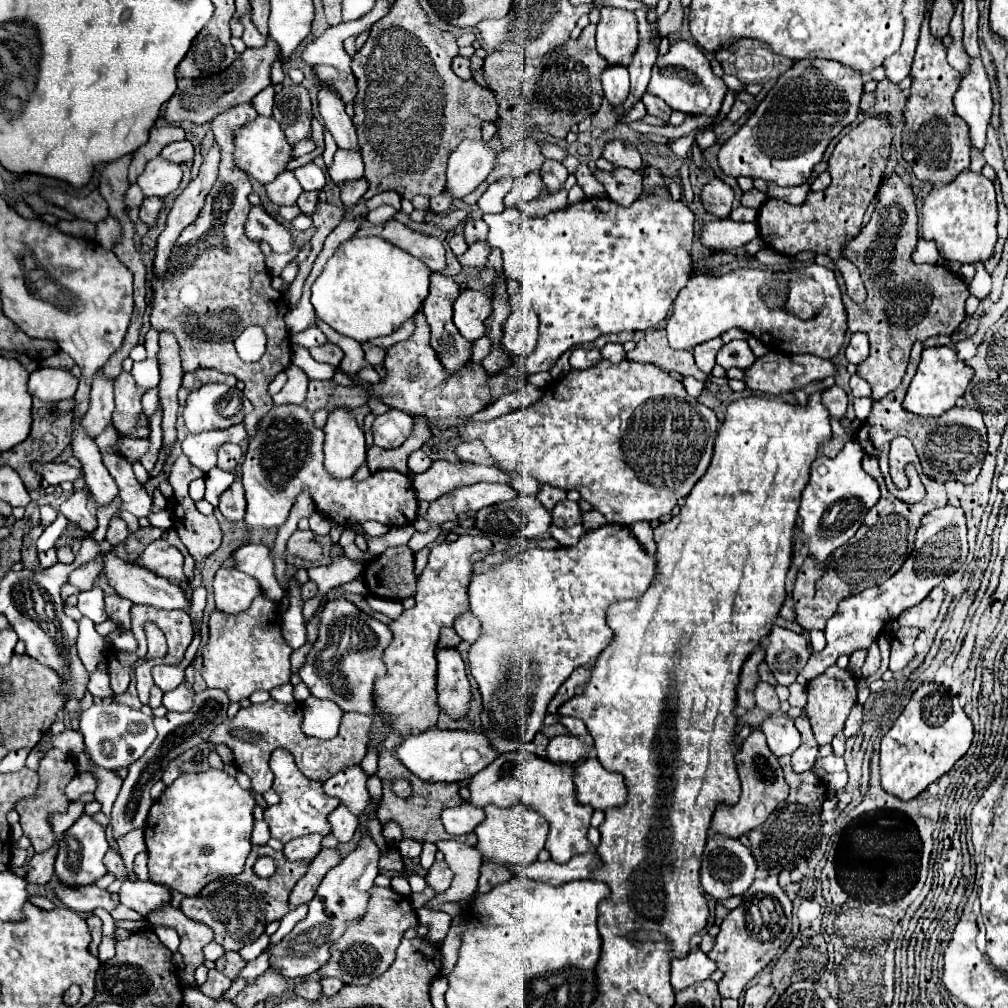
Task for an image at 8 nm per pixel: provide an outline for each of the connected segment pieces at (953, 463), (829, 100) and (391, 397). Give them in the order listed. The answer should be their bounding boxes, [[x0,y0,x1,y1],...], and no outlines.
[[854,342,988,484],[718,58,862,186],[370,312,490,428]]

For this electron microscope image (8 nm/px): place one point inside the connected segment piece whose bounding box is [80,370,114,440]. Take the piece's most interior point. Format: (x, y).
(99, 415)

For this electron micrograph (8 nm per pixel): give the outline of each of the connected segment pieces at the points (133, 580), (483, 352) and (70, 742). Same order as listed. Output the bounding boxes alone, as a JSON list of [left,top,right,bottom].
[[100,550,188,610],[470,336,492,362],[42,730,84,756]]

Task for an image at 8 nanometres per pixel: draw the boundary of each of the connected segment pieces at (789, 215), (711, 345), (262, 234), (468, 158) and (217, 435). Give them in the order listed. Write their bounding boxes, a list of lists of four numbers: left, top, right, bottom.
[[758,118,892,302],[692,338,722,374],[246,206,292,254],[444,138,498,200],[182,424,246,474]]

